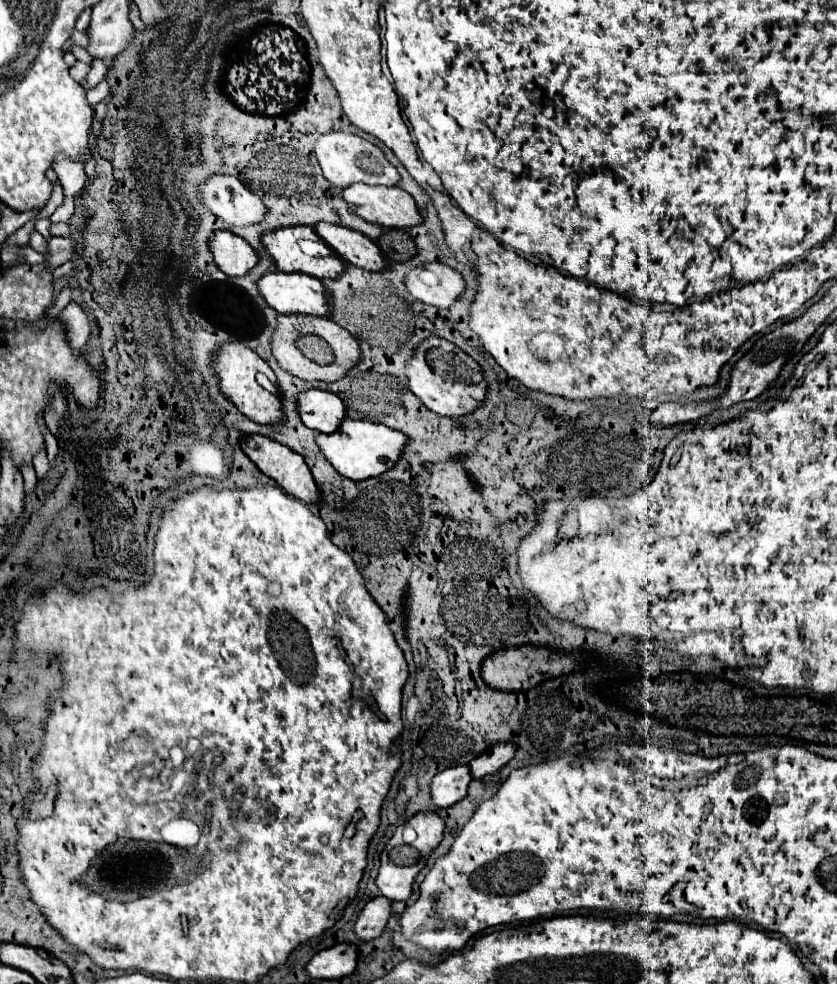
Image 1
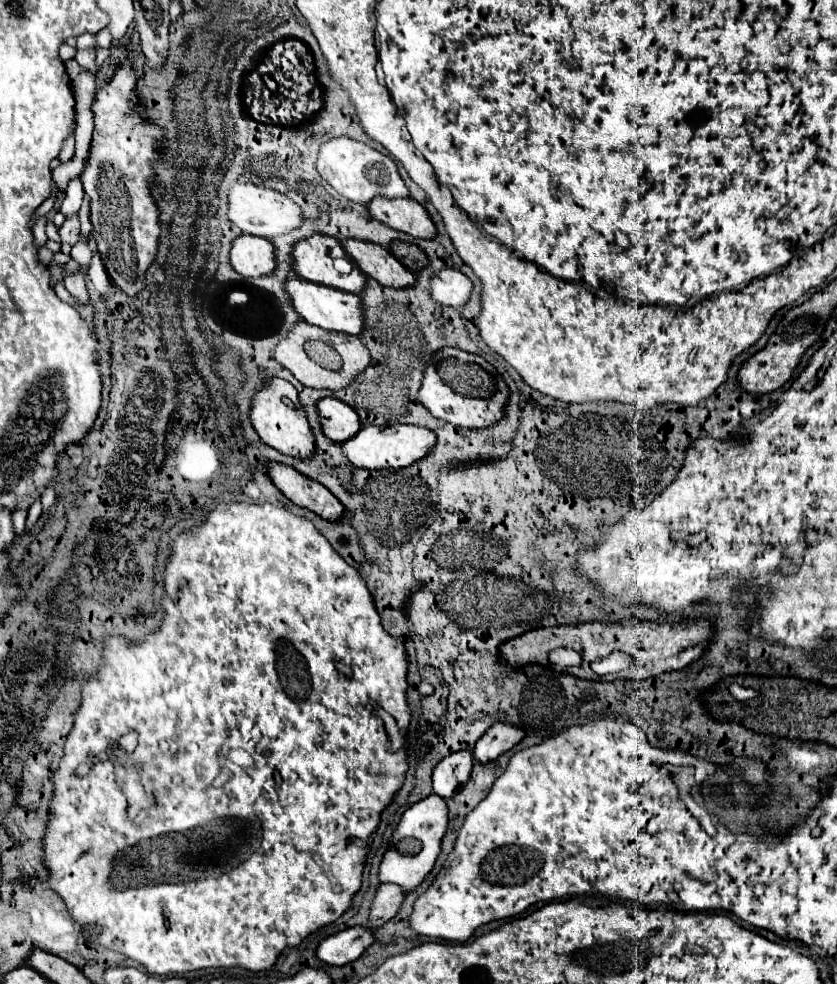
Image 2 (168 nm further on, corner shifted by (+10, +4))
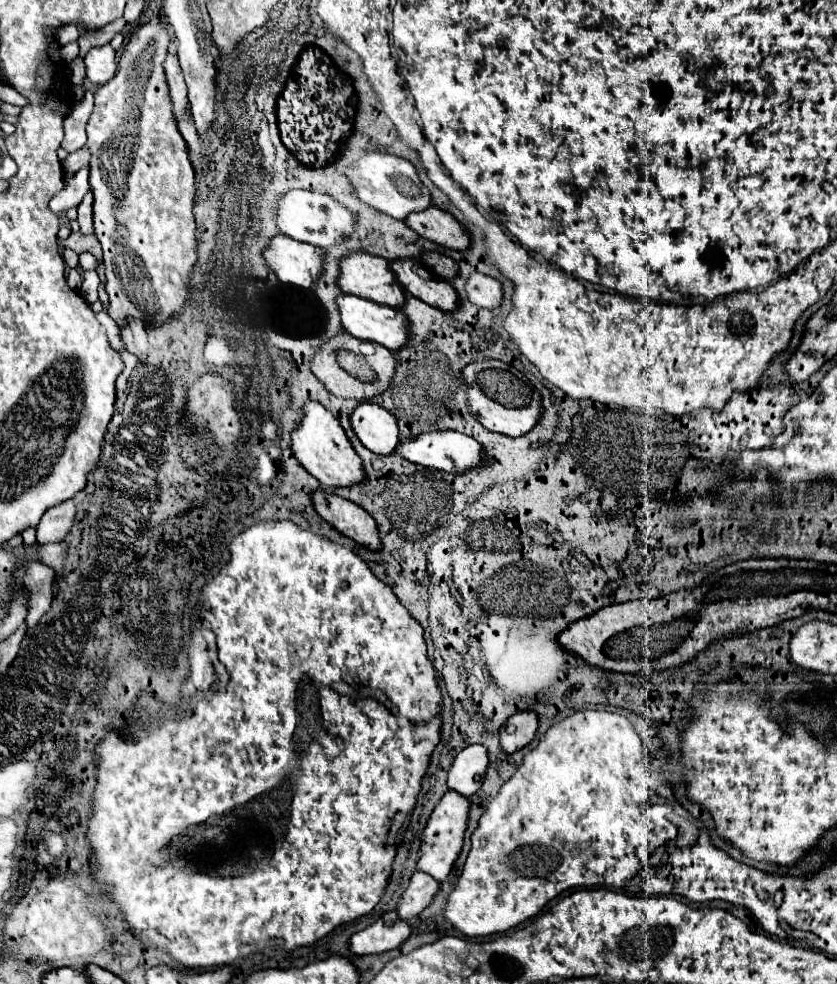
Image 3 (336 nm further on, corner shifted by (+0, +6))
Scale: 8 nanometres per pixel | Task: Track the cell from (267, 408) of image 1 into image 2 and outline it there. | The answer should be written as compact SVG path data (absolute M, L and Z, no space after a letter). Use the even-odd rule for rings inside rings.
M264 374L262 388L250 398L250 422L268 446L284 454L306 458L310 456L310 452L314 452L314 436L310 436L310 426L302 412L302 406L298 404L298 394L290 386L290 382L282 378Z

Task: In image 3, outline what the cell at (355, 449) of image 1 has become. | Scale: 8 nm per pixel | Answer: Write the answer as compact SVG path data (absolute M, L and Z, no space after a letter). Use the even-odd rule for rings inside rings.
M452 430L428 432L428 434L420 434L414 440L402 440L402 444L396 448L396 454L410 462L422 464L426 468L436 468L450 474L462 474L462 472L480 468L484 462L484 446L474 438L460 432L452 432Z

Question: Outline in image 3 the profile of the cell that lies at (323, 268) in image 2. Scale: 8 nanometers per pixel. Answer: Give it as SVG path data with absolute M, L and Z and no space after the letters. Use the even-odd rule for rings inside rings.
M366 252L342 258L338 284L346 294L390 308L402 308L406 302L406 290L392 274L390 262Z

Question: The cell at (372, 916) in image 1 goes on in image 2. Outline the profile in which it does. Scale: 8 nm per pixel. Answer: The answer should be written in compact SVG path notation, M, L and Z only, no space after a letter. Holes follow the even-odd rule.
M380 884L370 904L368 928L374 930L376 926L382 926L384 922L388 922L398 912L402 900L404 900L402 888L398 888L396 884Z

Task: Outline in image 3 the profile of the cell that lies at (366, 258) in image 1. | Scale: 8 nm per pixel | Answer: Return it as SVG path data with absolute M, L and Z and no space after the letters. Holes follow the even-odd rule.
M396 260L390 262L390 266L394 268L400 284L416 298L420 298L422 302L442 310L442 312L454 312L460 306L458 294L454 290L454 286L448 280L436 278L432 272L428 272L428 278L422 278L414 266L416 260Z

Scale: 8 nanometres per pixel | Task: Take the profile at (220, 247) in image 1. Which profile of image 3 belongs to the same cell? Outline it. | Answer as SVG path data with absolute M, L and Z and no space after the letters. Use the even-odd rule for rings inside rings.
M276 236L264 250L266 264L282 282L314 288L324 274L326 250L298 242L288 236Z

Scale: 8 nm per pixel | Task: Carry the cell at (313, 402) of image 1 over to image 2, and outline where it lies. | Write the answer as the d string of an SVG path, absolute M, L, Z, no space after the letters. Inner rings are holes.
M330 396L320 398L316 402L316 408L318 408L320 428L324 436L328 436L334 442L346 440L346 436L352 436L360 426L360 418L356 410L336 398L330 398Z

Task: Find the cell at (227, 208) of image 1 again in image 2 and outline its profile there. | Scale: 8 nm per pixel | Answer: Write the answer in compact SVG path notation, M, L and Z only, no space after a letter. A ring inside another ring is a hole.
M236 182L228 190L228 220L236 224L244 234L256 234L256 236L276 236L284 234L292 228L296 228L302 222L300 208L286 198L284 194L276 190L268 190L256 184L246 184L246 182Z

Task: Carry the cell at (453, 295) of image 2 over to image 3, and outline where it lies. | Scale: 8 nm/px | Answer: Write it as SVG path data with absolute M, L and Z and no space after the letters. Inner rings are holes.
M472 274L466 284L466 292L468 300L480 308L494 310L502 304L502 282L492 276Z

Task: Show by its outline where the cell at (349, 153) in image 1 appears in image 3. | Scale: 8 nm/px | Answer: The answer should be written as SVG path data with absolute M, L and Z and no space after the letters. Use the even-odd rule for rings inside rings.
M370 152L370 154L364 154L360 158L360 162L354 168L350 168L346 174L362 202L374 206L376 210L380 210L396 220L404 220L412 212L428 210L430 206L434 206L428 188L418 178L416 166L404 158L398 158L392 154Z

